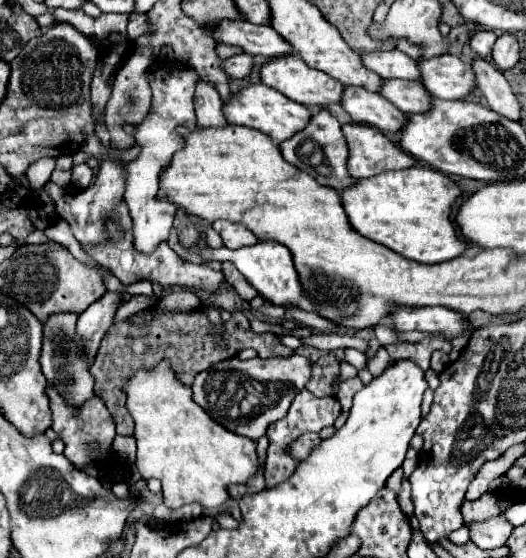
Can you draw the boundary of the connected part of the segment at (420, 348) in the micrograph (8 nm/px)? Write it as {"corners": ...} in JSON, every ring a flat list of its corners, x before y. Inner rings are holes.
{"corners":[[424,338,420,342,396,342,386,346,388,354,392,360,402,360,402,358,410,358,414,360,422,370,430,368,430,356,436,350,442,350,444,354,448,354,452,350,450,342,442,340,442,338]]}

